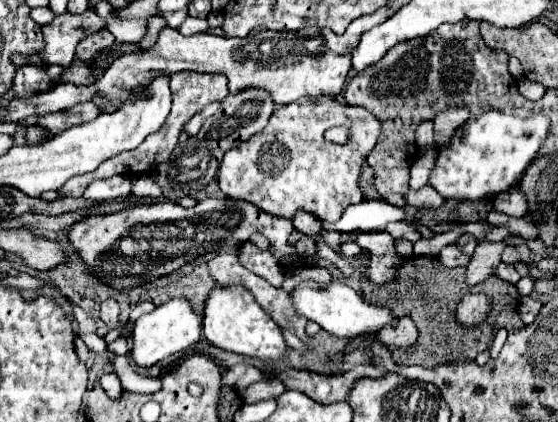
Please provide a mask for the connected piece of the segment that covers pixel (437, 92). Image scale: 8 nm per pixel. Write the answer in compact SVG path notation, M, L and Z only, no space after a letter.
M470 19L458 21L458 23L454 23L454 25L440 25L438 29L434 29L434 33L430 33L430 37L424 39L424 43L420 43L420 39L414 39L414 41L406 41L406 43L402 43L402 45L396 45L396 47L390 49L376 65L370 65L370 67L362 69L362 71L348 83L348 87L346 87L346 91L344 91L344 97L346 97L346 101L348 101L350 105L362 105L362 107L366 107L370 113L374 113L374 117L378 117L378 121L380 121L380 125L382 125L380 137L378 137L376 145L374 145L374 149L368 153L368 165L374 169L374 187L376 187L376 191L382 195L382 199L388 201L388 203L392 203L392 205L398 205L398 207L404 207L404 205L406 205L410 167L412 167L412 163L414 163L414 159L416 159L416 155L418 155L418 147L416 147L416 143L414 143L414 141L416 141L416 139L414 139L414 133L416 133L416 127L418 127L424 119L430 119L430 115L436 115L438 111L444 111L444 109L456 109L456 107L468 107L468 109L474 111L474 113L488 111L488 109L500 109L500 111L504 111L504 113L516 113L516 115L518 115L518 113L536 113L536 105L530 103L530 101L526 101L514 87L516 87L516 85L514 85L514 77L512 77L510 71L508 71L508 55L506 55L504 51L488 49L486 43L484 43L482 37L480 37L478 21L470 21Z

